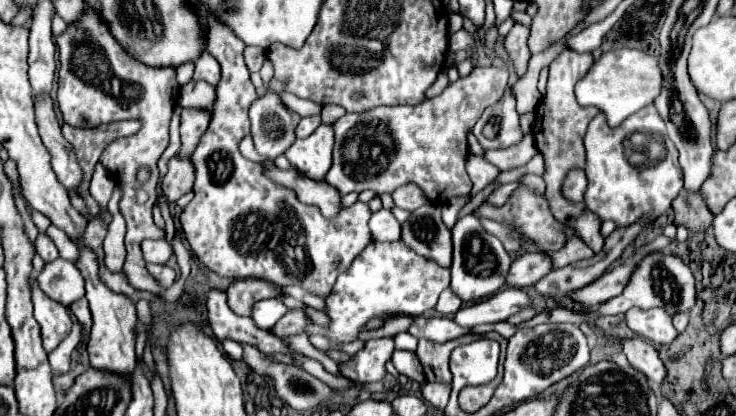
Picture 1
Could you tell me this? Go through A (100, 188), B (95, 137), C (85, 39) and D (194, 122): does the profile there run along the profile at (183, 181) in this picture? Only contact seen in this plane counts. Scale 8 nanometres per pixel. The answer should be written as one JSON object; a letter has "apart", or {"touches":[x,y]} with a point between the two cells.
{"A":"apart","B":"apart","C":{"touches":[158,186]},"D":{"touches":[182,159]}}

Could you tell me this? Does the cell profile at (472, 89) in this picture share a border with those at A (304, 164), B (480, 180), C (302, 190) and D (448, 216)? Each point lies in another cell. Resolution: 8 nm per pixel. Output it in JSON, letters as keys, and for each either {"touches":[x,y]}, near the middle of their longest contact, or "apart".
{"A":{"touches":[332,151]},"B":{"touches":[468,174]},"C":{"touches":[333,186]},"D":{"touches":[455,196]}}

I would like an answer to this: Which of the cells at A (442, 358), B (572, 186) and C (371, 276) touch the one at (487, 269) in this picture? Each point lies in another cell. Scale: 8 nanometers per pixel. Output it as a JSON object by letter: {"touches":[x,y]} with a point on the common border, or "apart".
{"A":"apart","B":"apart","C":{"touches":[449,277]}}

